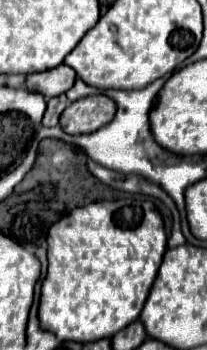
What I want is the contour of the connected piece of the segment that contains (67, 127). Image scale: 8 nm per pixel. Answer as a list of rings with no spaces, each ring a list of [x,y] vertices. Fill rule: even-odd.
[[[90,95],[70,103],[62,117],[60,127],[70,135],[92,133],[110,123],[116,115],[116,101],[108,95]]]

